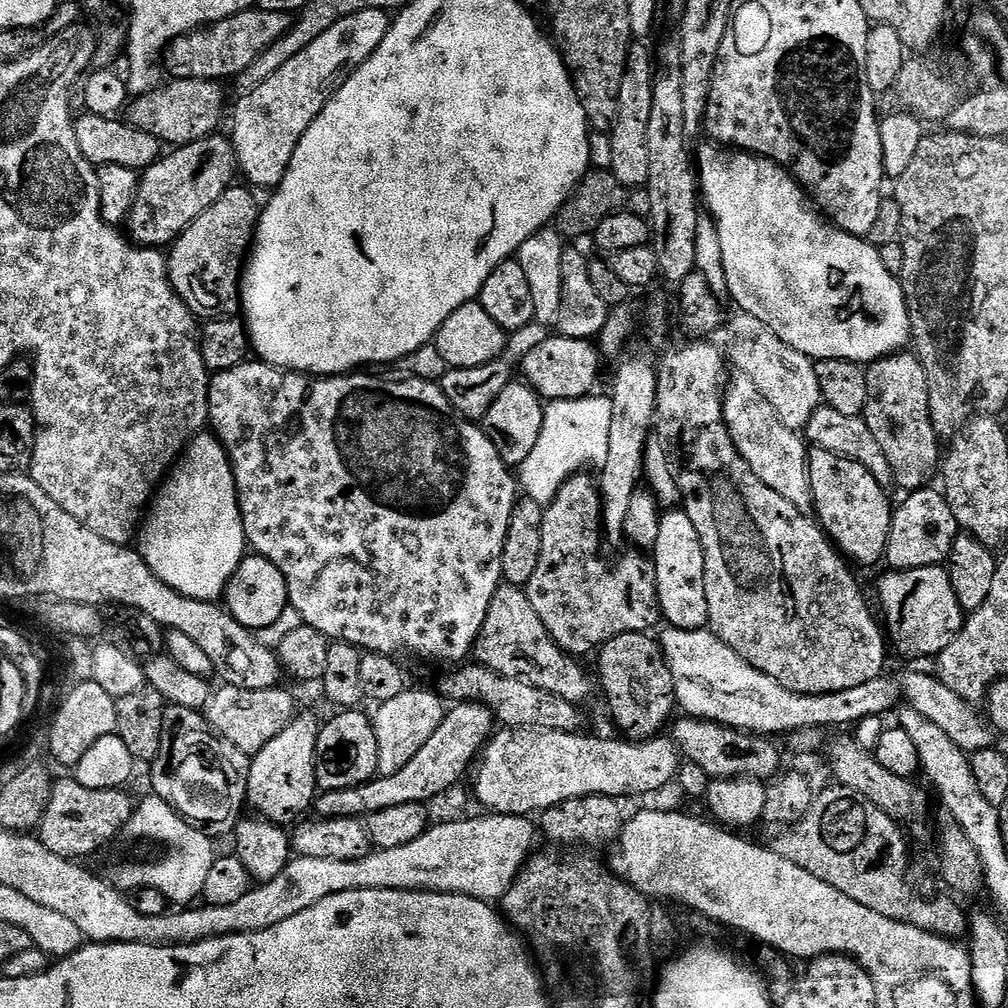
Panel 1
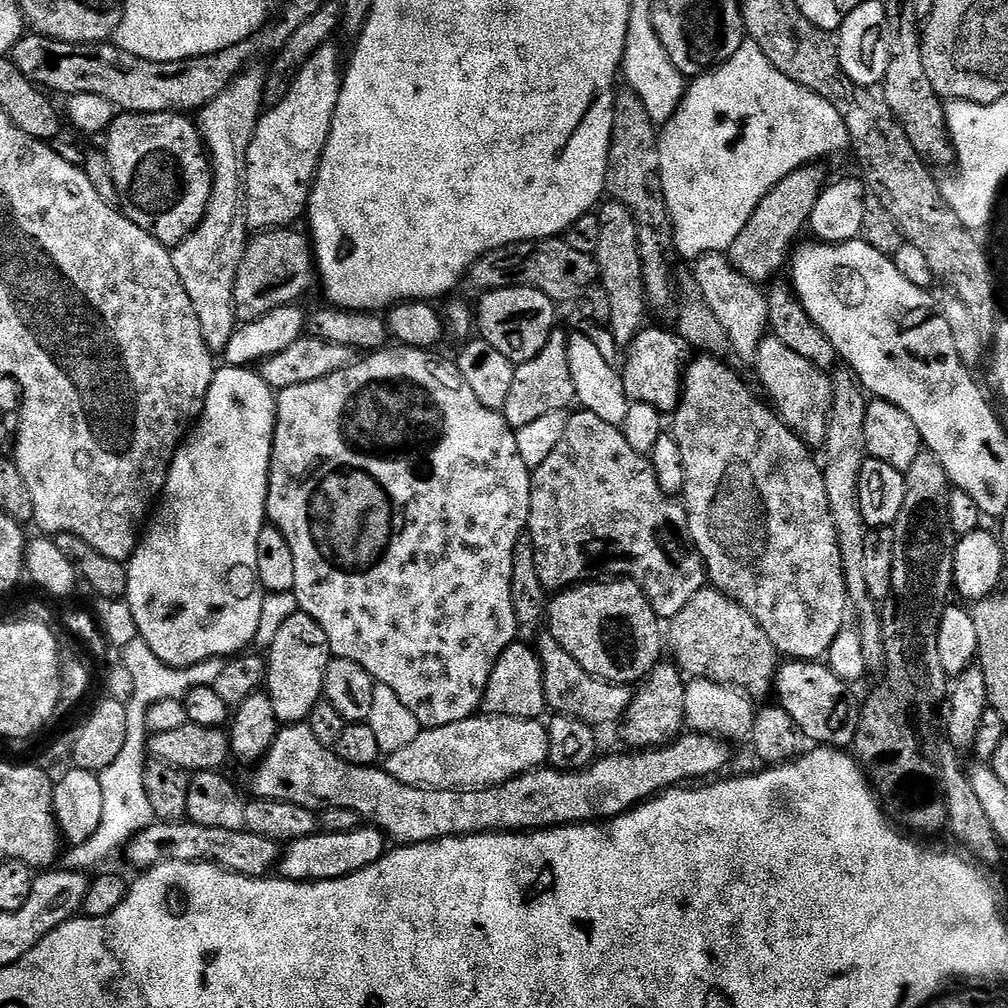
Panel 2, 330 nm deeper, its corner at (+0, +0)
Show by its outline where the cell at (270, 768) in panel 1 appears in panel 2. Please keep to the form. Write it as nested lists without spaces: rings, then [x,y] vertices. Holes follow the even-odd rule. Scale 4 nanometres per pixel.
[[[299,610],[286,618],[282,630],[278,630],[274,642],[266,650],[266,694],[281,725],[302,724],[307,721],[316,703],[324,696],[328,664],[332,659],[334,657],[326,638],[326,630],[322,630],[322,626],[314,622],[314,618]]]

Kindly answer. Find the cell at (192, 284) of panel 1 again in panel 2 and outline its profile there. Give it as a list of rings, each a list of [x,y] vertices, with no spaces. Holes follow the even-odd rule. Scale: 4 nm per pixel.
[[[295,227],[269,228],[255,233],[256,236],[244,245],[242,262],[238,266],[238,274],[234,282],[234,310],[236,319],[240,324],[249,324],[266,314],[270,314],[279,308],[296,306],[301,303],[300,299],[307,294],[318,280],[316,262],[312,251],[312,241],[307,235],[295,232]]]

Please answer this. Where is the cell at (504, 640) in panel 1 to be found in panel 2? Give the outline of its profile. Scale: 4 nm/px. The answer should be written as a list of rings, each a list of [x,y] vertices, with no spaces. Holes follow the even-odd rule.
[[[544,634],[540,641],[535,641],[536,655],[540,657],[540,665],[544,671],[544,693],[548,699],[548,708],[562,716],[573,716],[585,720],[587,724],[615,725],[626,714],[634,695],[633,689],[627,684],[611,684],[609,680],[599,680],[591,676],[550,634]]]

